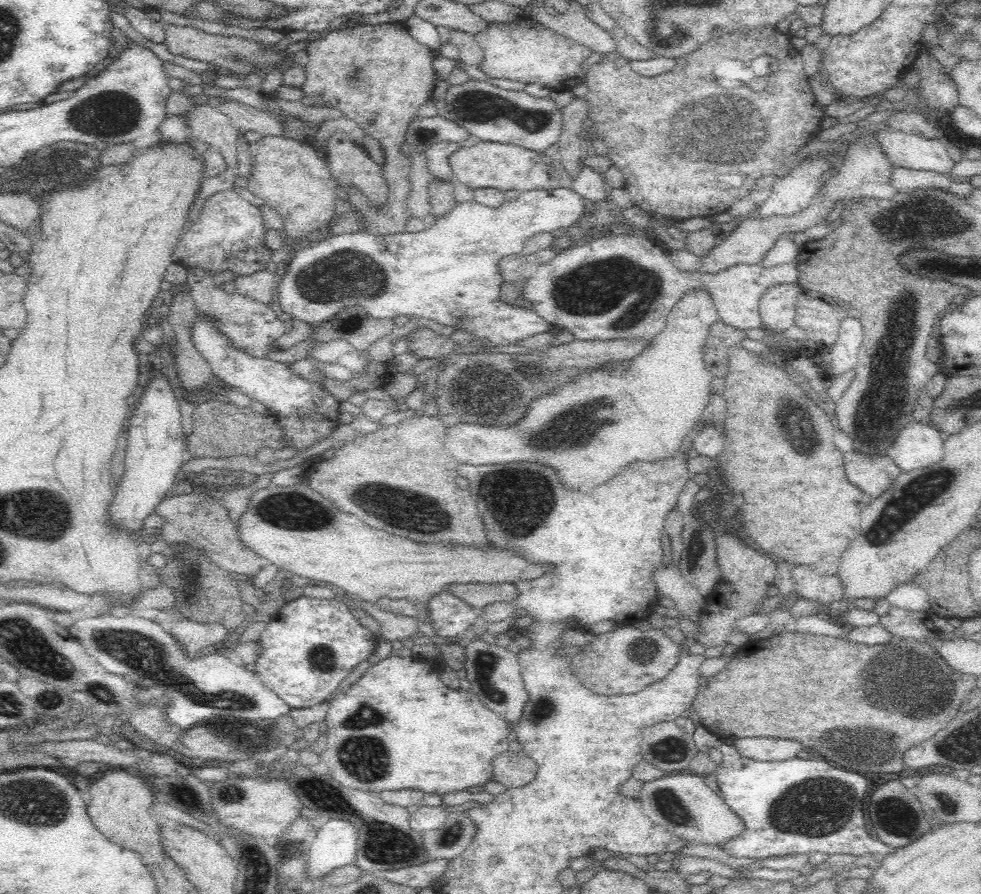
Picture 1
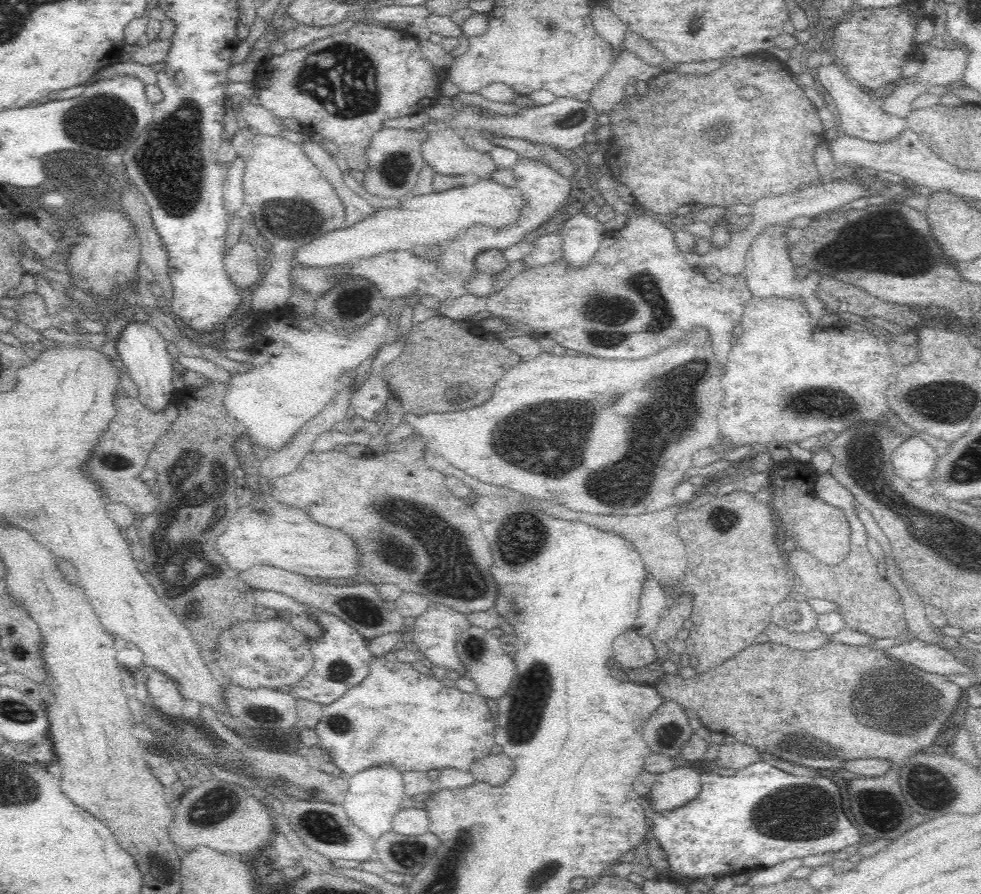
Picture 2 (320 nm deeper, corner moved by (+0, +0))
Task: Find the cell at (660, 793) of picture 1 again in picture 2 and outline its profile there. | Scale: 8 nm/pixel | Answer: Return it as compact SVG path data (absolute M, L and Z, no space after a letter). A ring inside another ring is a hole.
M674 767L658 773L649 794L649 813L666 812L694 800L702 787L701 774L692 768Z

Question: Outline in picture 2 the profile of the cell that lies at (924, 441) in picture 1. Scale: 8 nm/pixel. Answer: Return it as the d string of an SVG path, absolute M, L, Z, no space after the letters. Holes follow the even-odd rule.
M914 435L902 441L891 454L894 472L904 480L920 480L936 466L936 451Z

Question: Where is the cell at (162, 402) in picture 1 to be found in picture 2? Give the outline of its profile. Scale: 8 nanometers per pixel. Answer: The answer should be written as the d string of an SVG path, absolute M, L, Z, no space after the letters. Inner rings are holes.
M134 320L128 322L119 333L115 349L127 368L127 377L139 388L137 399L146 408L154 412L164 410L172 402L174 394L172 378L174 375L169 344L165 338L148 321Z

